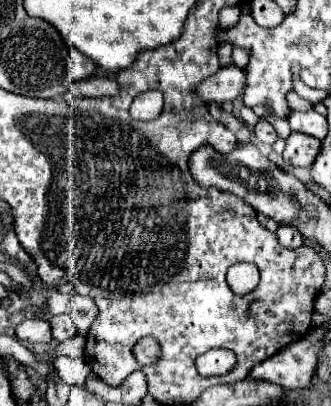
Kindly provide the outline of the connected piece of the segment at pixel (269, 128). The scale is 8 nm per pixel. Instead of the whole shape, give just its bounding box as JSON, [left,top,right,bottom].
[254,118,278,144]

